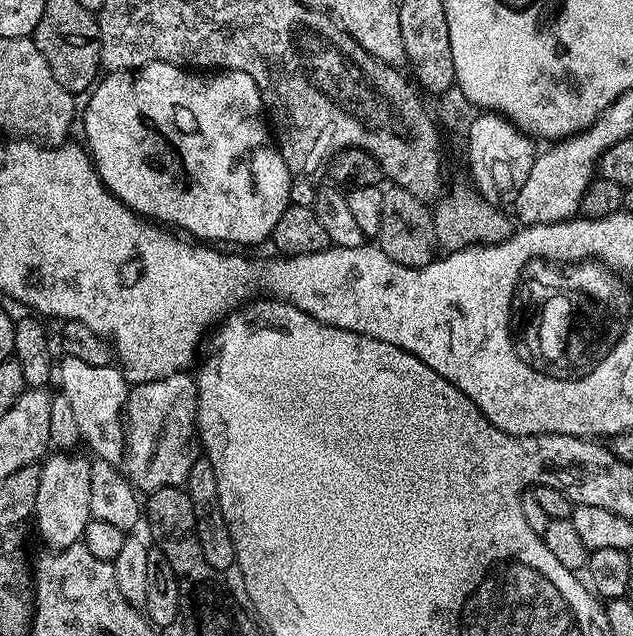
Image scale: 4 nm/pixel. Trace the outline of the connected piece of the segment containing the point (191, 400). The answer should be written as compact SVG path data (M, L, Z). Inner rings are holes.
M174 372L160 380L136 384L128 391L122 465L127 479L140 493L150 494L159 488L186 485L195 465L199 386L194 375L187 375L191 374Z

